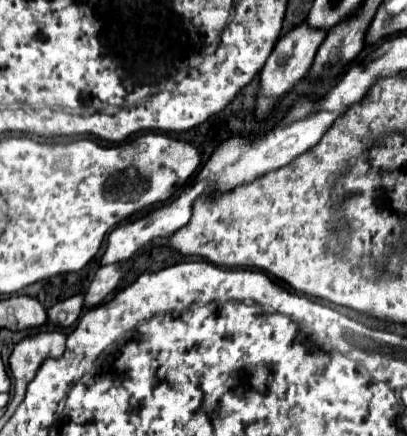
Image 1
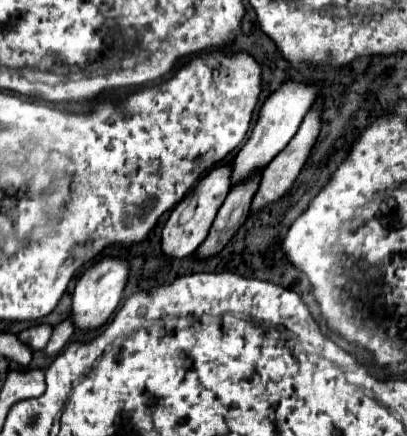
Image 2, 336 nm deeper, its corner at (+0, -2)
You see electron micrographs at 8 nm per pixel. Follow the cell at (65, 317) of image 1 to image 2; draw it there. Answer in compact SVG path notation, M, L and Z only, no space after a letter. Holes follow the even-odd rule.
M39 324L39 326L31 326L23 332L17 334L19 340L23 344L27 344L31 350L43 350L43 346L49 342L49 336L51 336L51 326L47 324Z

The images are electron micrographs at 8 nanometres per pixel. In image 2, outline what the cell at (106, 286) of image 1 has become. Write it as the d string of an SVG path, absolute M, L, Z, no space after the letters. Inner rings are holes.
M63 320L61 324L57 324L53 328L53 334L51 334L51 338L49 338L49 342L47 342L45 350L43 350L47 356L57 356L65 348L69 338L73 336L73 326L69 322L71 320Z

